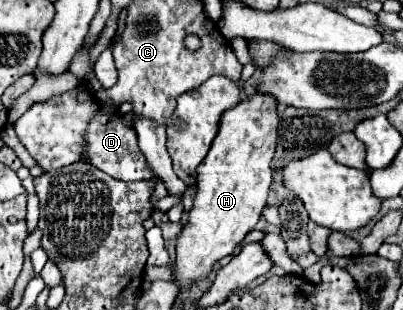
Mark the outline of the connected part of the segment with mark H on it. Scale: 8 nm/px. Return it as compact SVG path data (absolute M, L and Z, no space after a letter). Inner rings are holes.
M254 91L244 101L222 113L218 135L196 171L198 193L194 197L188 225L184 225L178 235L174 281L180 289L196 279L208 277L212 265L230 255L244 235L258 223L272 183L270 161L276 151L278 127L278 101L262 91Z

